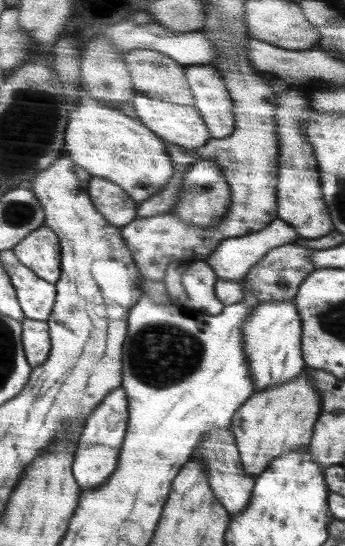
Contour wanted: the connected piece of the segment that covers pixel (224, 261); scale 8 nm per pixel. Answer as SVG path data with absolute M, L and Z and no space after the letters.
M275 219L269 223L269 226L257 232L223 240L223 243L213 251L213 255L206 258L206 261L215 268L215 272L217 272L221 281L239 281L246 278L251 267L257 266L257 264L269 254L272 248L291 243L298 238L299 233L297 229L291 227L288 222Z

